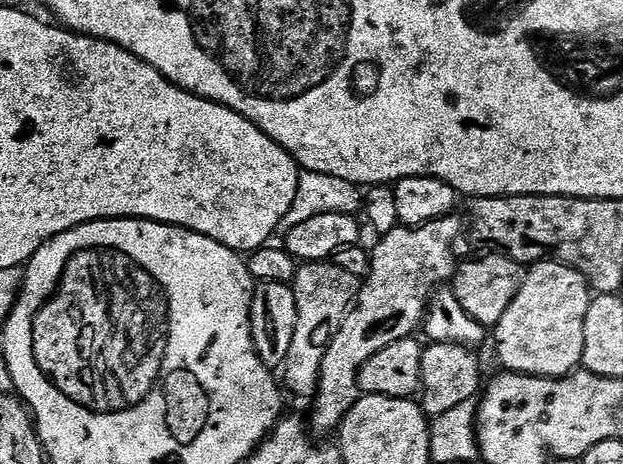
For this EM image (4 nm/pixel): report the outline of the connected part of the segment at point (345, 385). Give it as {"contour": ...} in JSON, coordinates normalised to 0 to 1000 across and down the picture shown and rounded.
{"contour":[[[721,466],[716,470],[705,470],[695,478],[685,478],[676,487],[634,487],[626,500],[608,506],[604,532],[596,532],[594,545],[597,552],[597,575],[591,588],[589,599],[583,601],[576,610],[575,623],[571,627],[571,649],[568,657],[560,666],[557,681],[549,690],[549,698],[539,711],[536,726],[526,735],[525,746],[520,750],[520,765],[517,767],[517,793],[514,795],[514,819],[507,828],[507,853],[499,860],[498,875],[501,875],[501,909],[498,901],[498,918],[502,929],[507,927],[533,927],[538,929],[544,920],[546,912],[551,909],[552,901],[562,888],[562,879],[568,879],[568,871],[575,860],[579,858],[578,847],[578,795],[581,784],[587,784],[587,776],[594,776],[594,767],[600,767],[607,759],[613,759],[613,750],[620,750],[626,741],[632,741],[639,733],[647,728],[658,728],[666,722],[669,713],[676,709],[677,696],[681,692],[681,672],[687,664],[687,647],[693,640],[695,625],[711,619],[714,610],[724,601],[726,593],[732,588],[732,578],[735,571],[735,554],[726,537],[732,530],[732,519],[738,513],[738,478],[732,472],[732,466]]]}

